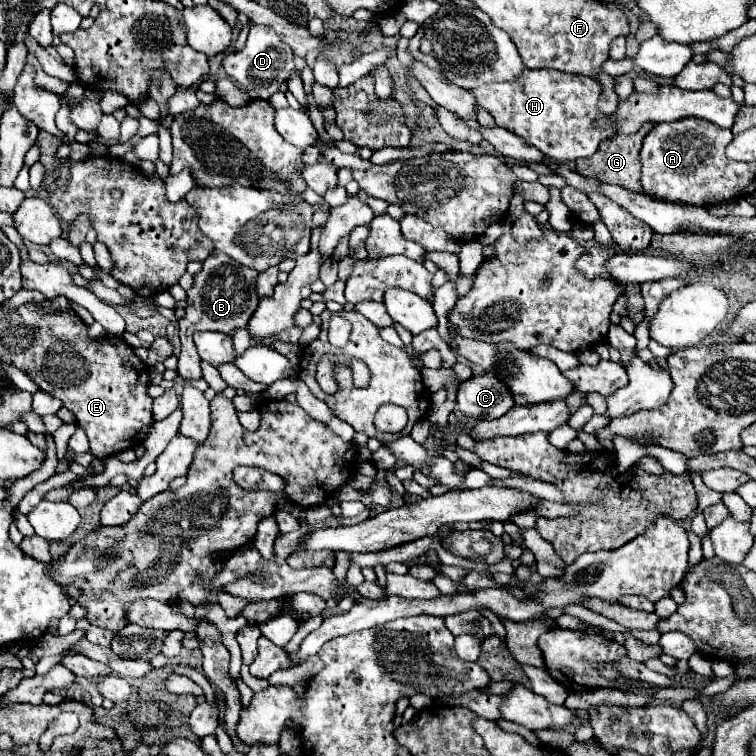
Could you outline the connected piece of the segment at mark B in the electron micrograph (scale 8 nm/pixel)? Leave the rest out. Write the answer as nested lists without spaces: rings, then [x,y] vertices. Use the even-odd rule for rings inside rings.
[[[212,251],[204,261],[200,273],[194,275],[194,287],[188,291],[188,307],[184,319],[178,321],[178,335],[180,335],[180,355],[178,355],[178,373],[182,379],[196,381],[202,379],[201,359],[193,342],[192,333],[196,331],[230,331],[238,327],[246,327],[252,313],[258,307],[258,295],[254,291],[254,277],[258,273],[250,271],[236,263],[222,251]]]

